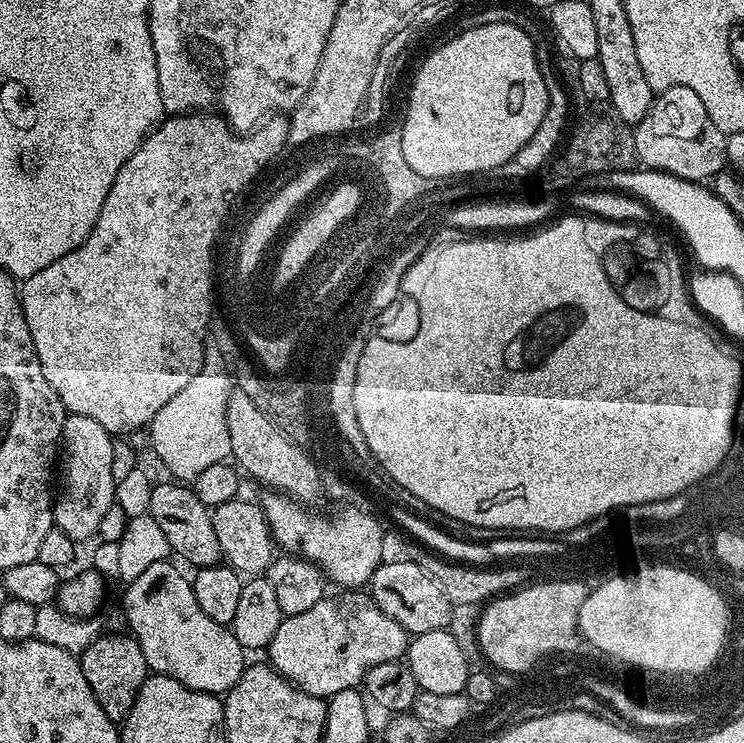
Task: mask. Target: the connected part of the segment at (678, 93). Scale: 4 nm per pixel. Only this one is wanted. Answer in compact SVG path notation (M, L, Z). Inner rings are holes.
M670 86L655 93L646 118L635 125L632 137L636 159L643 167L674 174L683 180L711 181L728 164L728 137L708 119L690 86Z

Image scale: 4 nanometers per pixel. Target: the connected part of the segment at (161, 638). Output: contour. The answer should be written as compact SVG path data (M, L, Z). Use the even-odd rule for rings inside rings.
M163 560L154 562L138 578L127 581L124 592L124 612L128 615L128 624L131 635L142 646L142 654L146 654L146 662L153 673L161 676L169 676L186 687L199 692L211 692L213 694L227 694L238 682L238 678L244 673L246 667L246 649L234 638L231 627L214 622L203 612L202 606L198 606L198 598L194 598L191 579L183 576L172 562Z

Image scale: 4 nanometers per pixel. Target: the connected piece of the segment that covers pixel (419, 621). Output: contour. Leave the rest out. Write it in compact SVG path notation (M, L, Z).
M414 562L379 564L370 581L370 595L382 611L390 614L390 618L394 618L394 622L412 636L442 630L452 623L453 605Z

